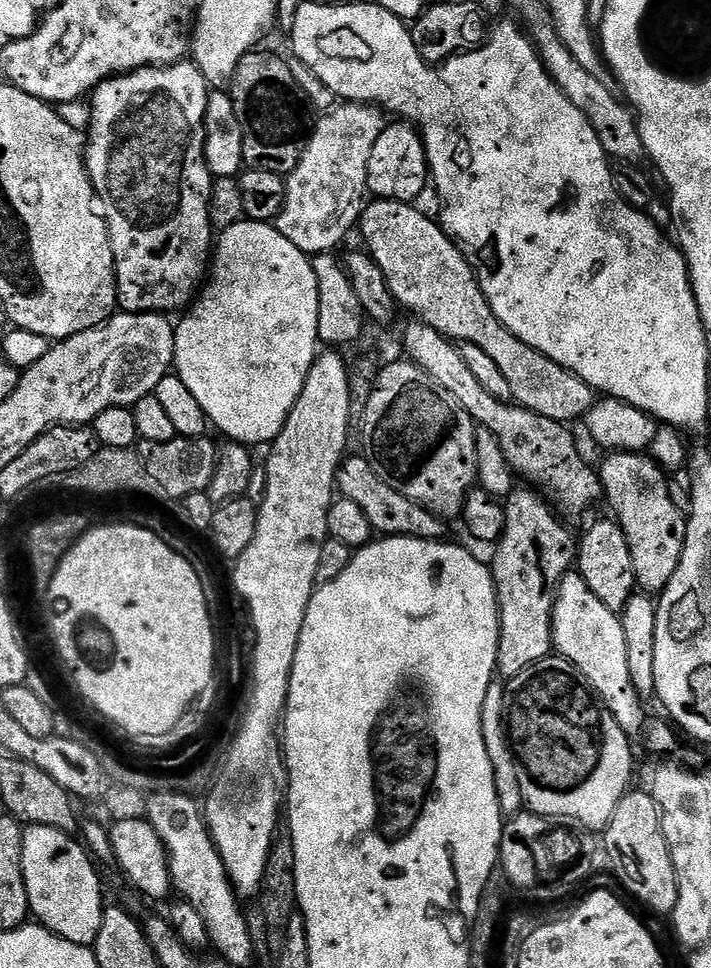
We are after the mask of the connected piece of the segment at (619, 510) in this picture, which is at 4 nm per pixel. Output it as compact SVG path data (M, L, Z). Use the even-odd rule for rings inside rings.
M613 452L605 455L604 465L599 465L600 486L603 499L608 499L612 507L611 515L620 525L626 538L626 546L630 546L630 559L634 562L634 574L639 591L644 594L659 594L674 578L674 570L678 570L678 562L682 562L682 550L686 546L686 530L688 521L685 513L680 513L672 492L668 489L669 477L656 463L651 455L639 452Z

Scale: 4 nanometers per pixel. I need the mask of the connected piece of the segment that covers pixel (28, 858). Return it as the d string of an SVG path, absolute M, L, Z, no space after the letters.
M37 824L24 828L22 874L31 915L54 935L81 946L95 945L106 907L96 869L84 844L69 833Z

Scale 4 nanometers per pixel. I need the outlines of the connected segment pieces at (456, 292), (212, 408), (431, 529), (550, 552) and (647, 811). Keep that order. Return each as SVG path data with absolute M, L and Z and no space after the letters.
M376 198L361 211L358 232L364 235L363 247L373 262L381 268L397 305L403 311L405 308L406 311L413 312L416 315L413 317L438 330L449 340L460 344L473 344L483 350L498 365L498 370L502 370L506 383L510 386L512 400L519 407L534 414L542 414L542 418L557 420L562 425L567 425L568 420L579 421L588 415L588 411L598 399L597 393L593 392L589 384L582 382L582 378L558 366L558 362L546 358L546 354L526 346L526 342L522 342L513 332L506 330L506 326L502 326L494 310L490 310L488 299L482 294L480 283L477 282L476 275L472 273L466 258L457 248L456 242L446 235L433 217L431 220L426 213L419 212L412 204Z
M273 238L273 240L217 239L215 241L214 255L210 260L210 275L203 287L199 289L194 303L179 317L179 319L181 318L180 324L178 320L175 325L174 372L175 375L182 378L182 382L186 382L190 394L194 394L194 398L198 398L198 406L202 406L202 410L208 415L209 425L213 429L217 428L224 438L245 446L253 446L252 444L268 446L284 429L286 418L290 414L290 410L294 410L294 402L298 402L298 394L302 394L302 386L306 386L306 374L310 374L310 366L316 361L318 349L322 344L318 334L318 300L318 278L315 277L312 269L309 253L298 250L298 246L294 246L294 242L279 238Z
M349 455L341 463L338 492L343 499L355 502L362 509L362 514L366 514L366 518L377 533L384 536L413 536L419 540L440 540L443 537L445 521L430 514L422 506L410 502L410 498L398 494L390 486L386 486L386 482L378 478L378 474L363 455Z
M513 487L503 505L506 526L494 545L496 553L490 559L490 567L500 607L496 667L499 675L511 678L522 674L534 662L545 660L553 651L552 603L560 579L574 564L574 536L572 540L571 534L560 525L561 517L552 505L531 487Z
M629 791L627 796L623 796L618 802L618 806L612 815L612 821L602 832L602 848L608 851L608 860L612 863L612 868L616 871L616 876L620 879L620 884L636 900L641 900L648 908L653 908L656 912L670 914L678 902L678 878L674 870L674 862L670 858L670 850L666 846L666 838L662 834L662 822L660 821L660 811L654 802L654 798L647 792Z

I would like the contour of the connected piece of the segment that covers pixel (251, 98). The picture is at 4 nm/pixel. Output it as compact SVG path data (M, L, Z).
M253 50L238 62L230 95L238 122L241 123L243 163L254 170L266 170L287 177L298 166L308 145L310 120L304 113L306 97L290 74L287 59L279 60L265 50Z

